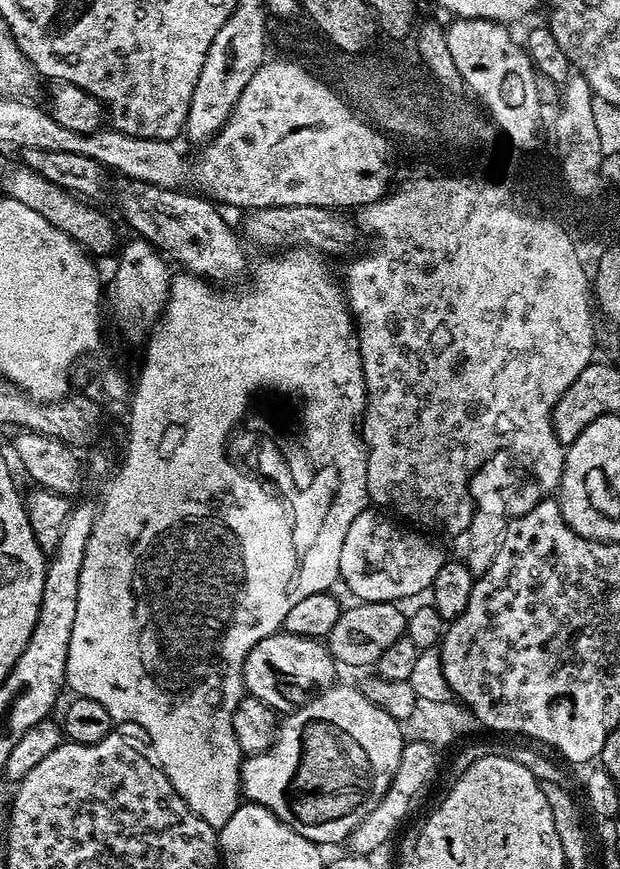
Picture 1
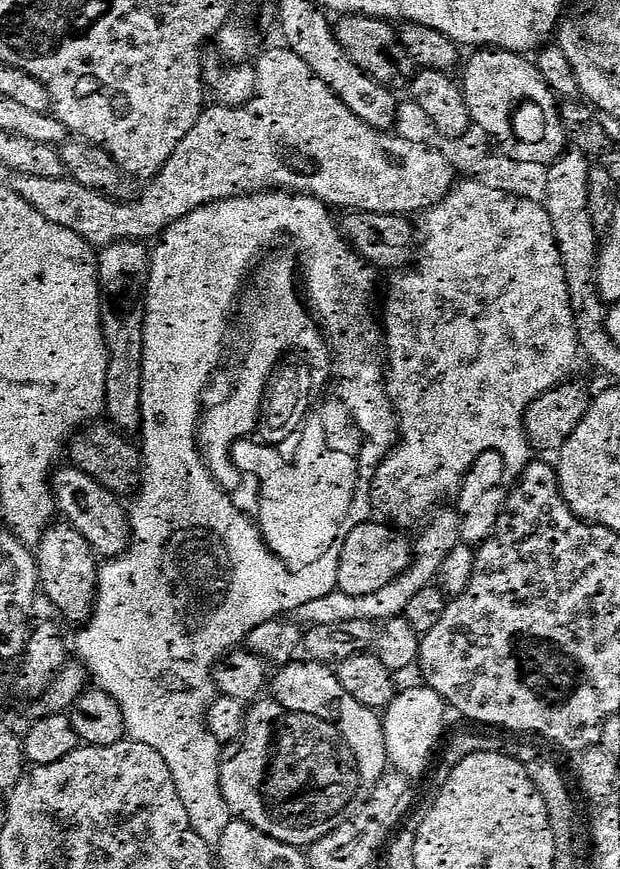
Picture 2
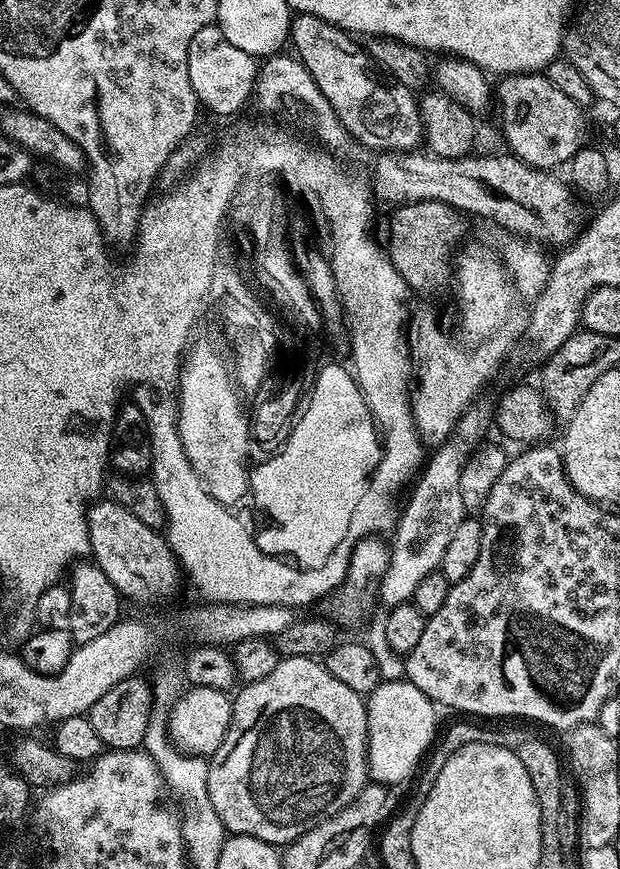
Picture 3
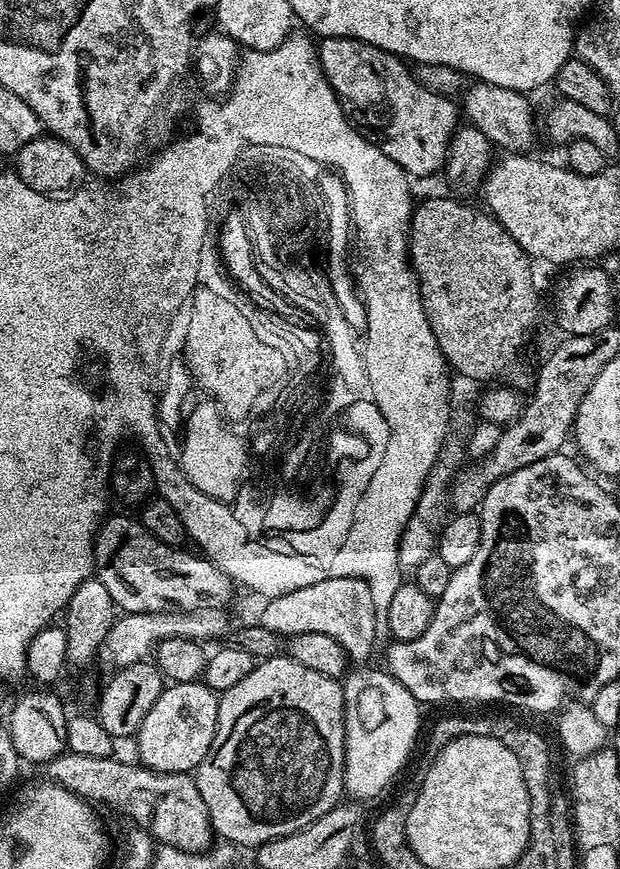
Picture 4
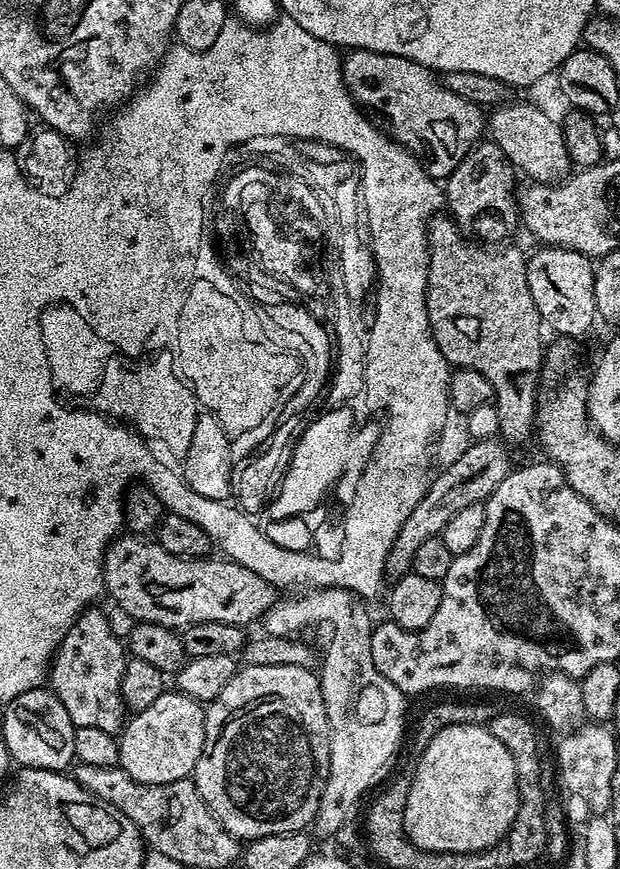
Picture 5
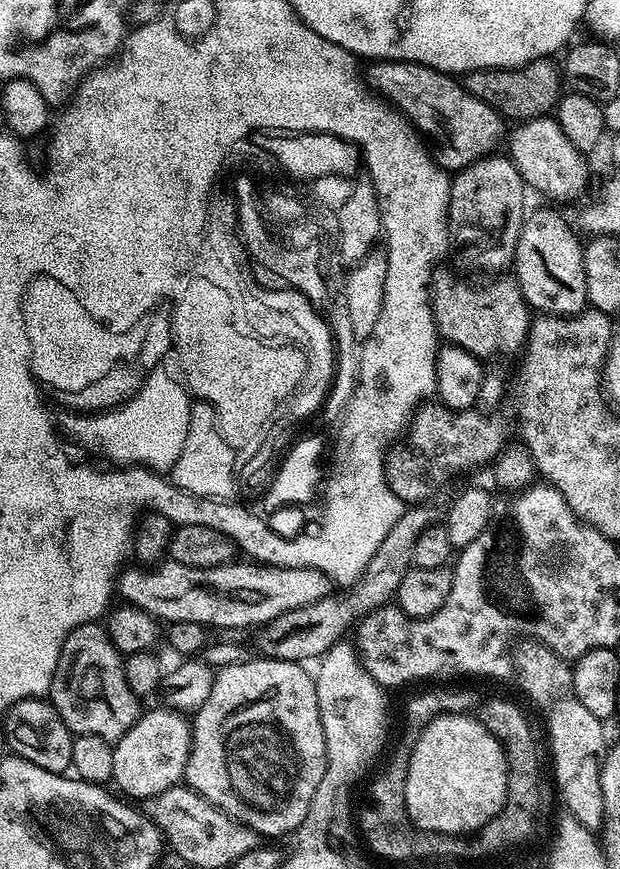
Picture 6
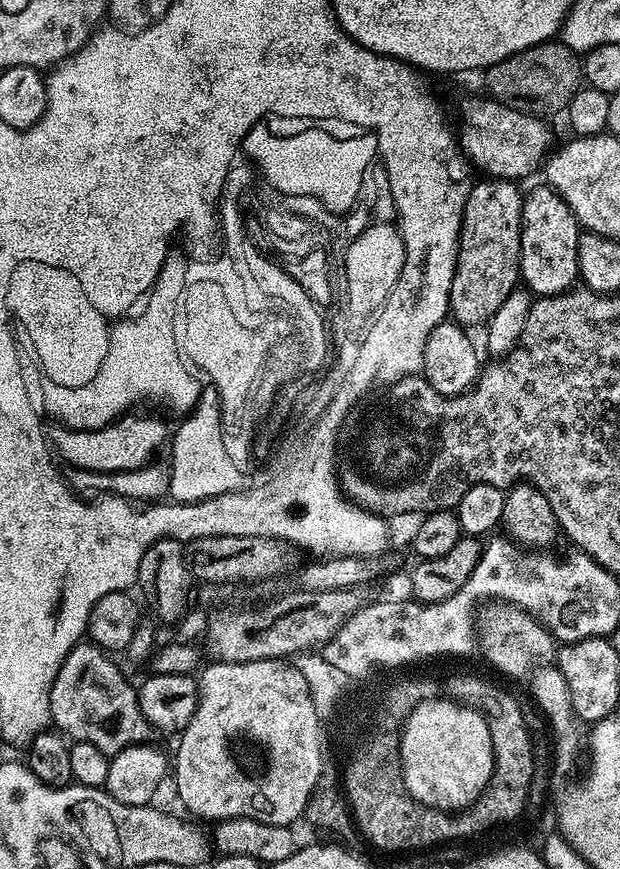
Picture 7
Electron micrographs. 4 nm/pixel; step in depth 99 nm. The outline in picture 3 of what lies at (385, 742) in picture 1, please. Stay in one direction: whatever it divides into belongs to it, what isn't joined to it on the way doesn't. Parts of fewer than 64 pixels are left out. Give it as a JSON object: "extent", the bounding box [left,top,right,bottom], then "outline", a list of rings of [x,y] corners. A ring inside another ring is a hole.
{"extent":[208,656,369,846],"outline":[[[285,656],[276,663],[274,670],[270,670],[270,674],[266,674],[266,678],[253,684],[244,684],[235,693],[232,701],[232,721],[226,730],[226,738],[222,738],[222,746],[218,746],[216,753],[208,760],[210,802],[214,806],[218,818],[222,818],[225,829],[238,836],[253,836],[273,846],[283,846],[296,840],[302,834],[306,834],[306,830],[318,826],[322,821],[330,819],[346,806],[350,806],[350,802],[354,802],[354,798],[358,798],[358,794],[363,790],[365,784],[369,783],[369,780],[365,697],[361,693],[350,690],[350,686],[344,685],[343,682],[338,682],[338,678],[334,678],[334,674],[330,674],[327,667],[316,658]]]}

